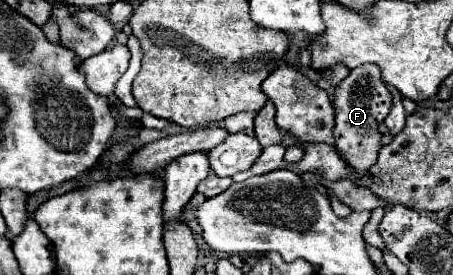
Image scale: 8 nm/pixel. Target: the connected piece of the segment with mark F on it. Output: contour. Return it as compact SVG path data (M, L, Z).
M363 65L355 67L347 79L335 89L333 97L335 107L335 147L341 153L341 157L359 173L367 173L375 161L377 153L381 151L381 133L379 125L385 121L391 109L391 95L387 85L381 81L381 71L377 65Z

